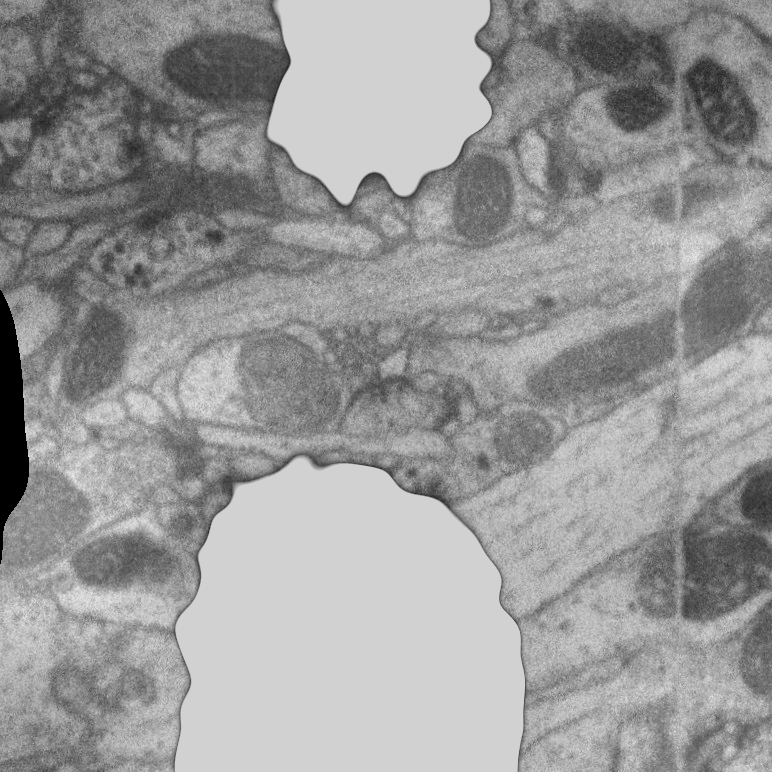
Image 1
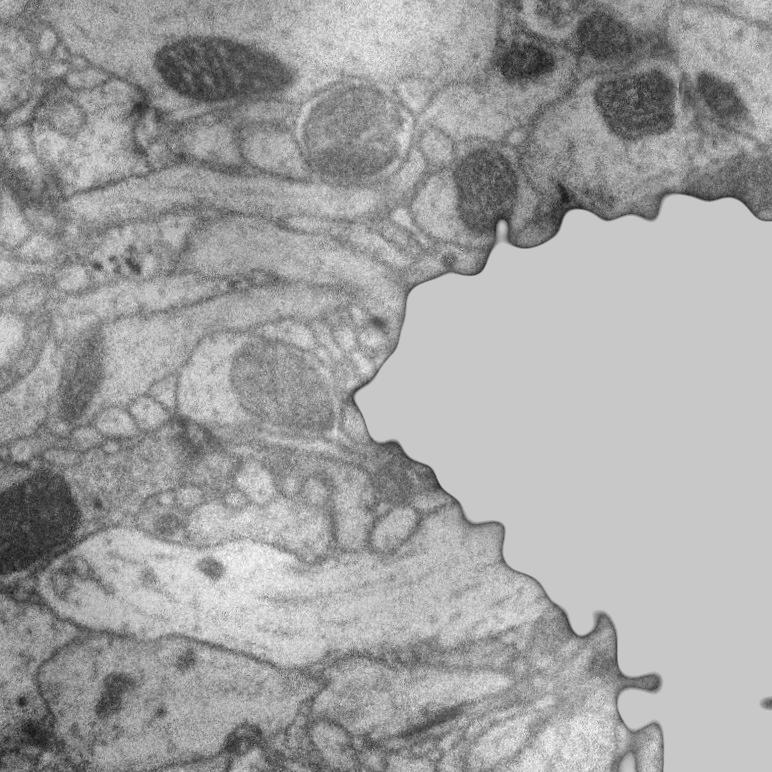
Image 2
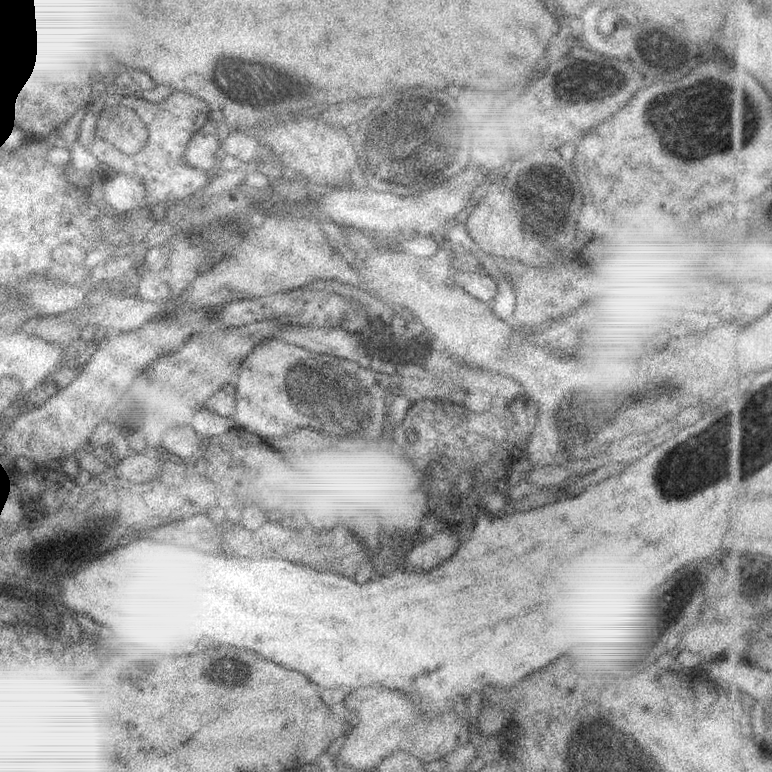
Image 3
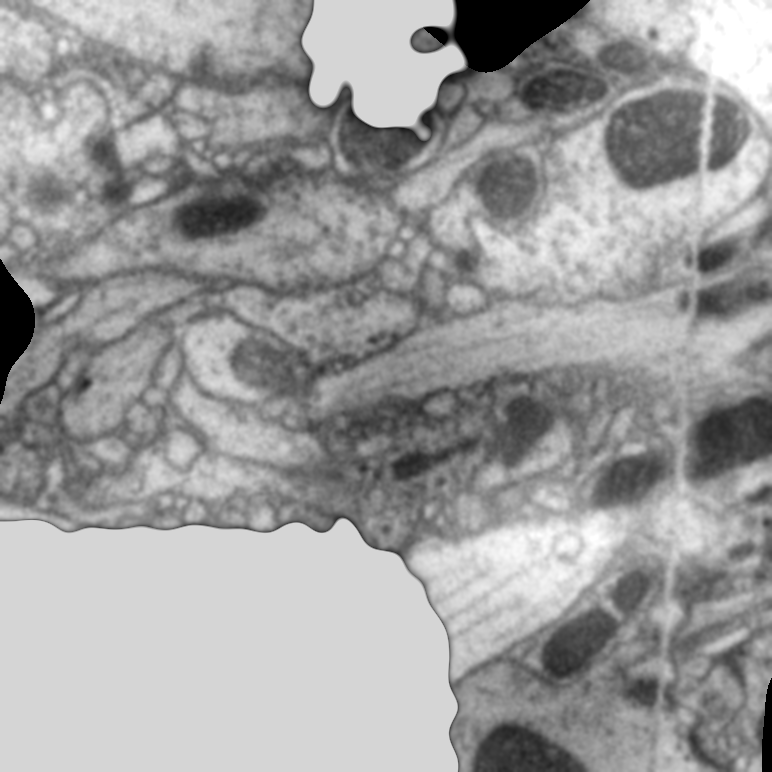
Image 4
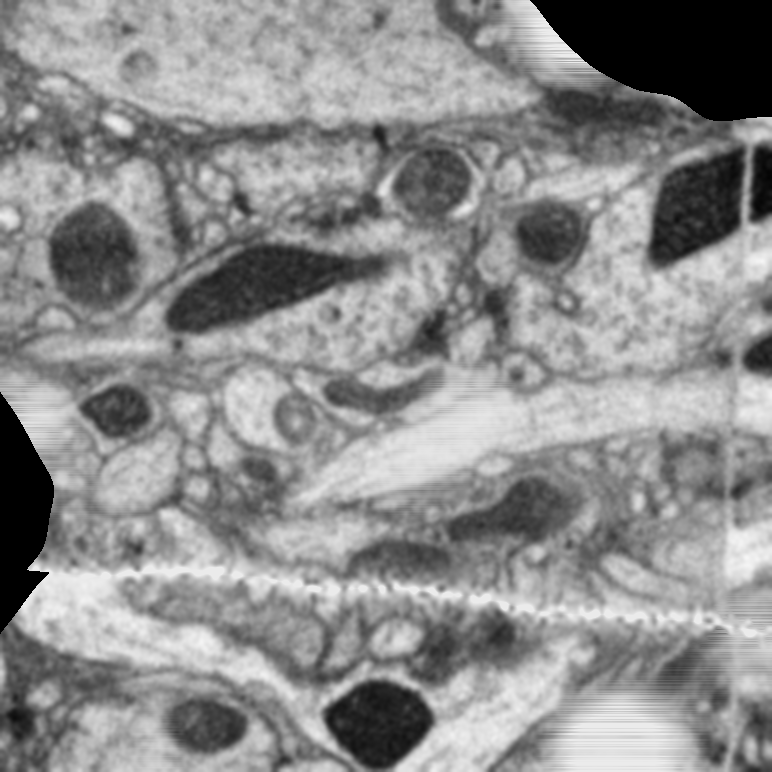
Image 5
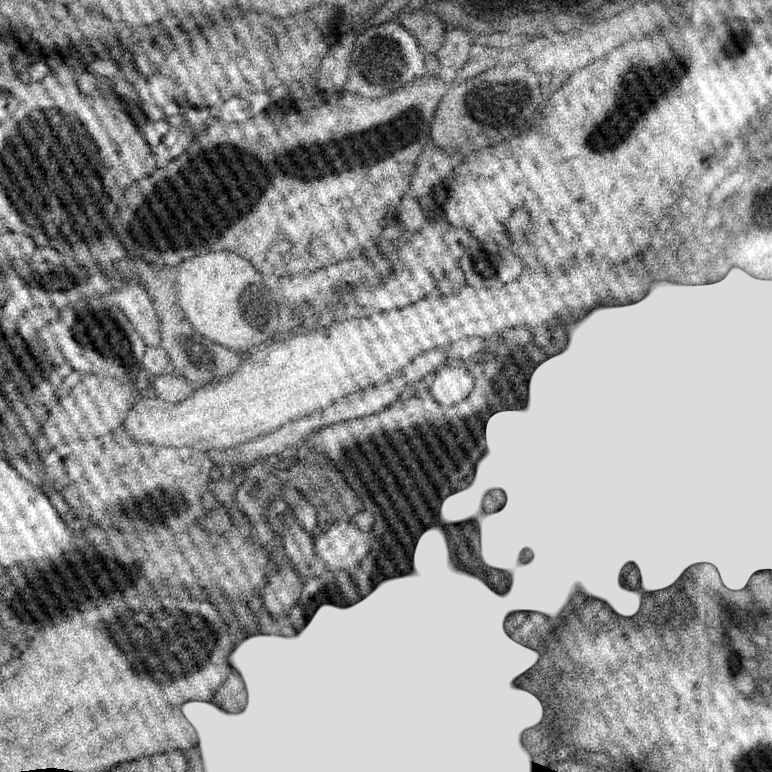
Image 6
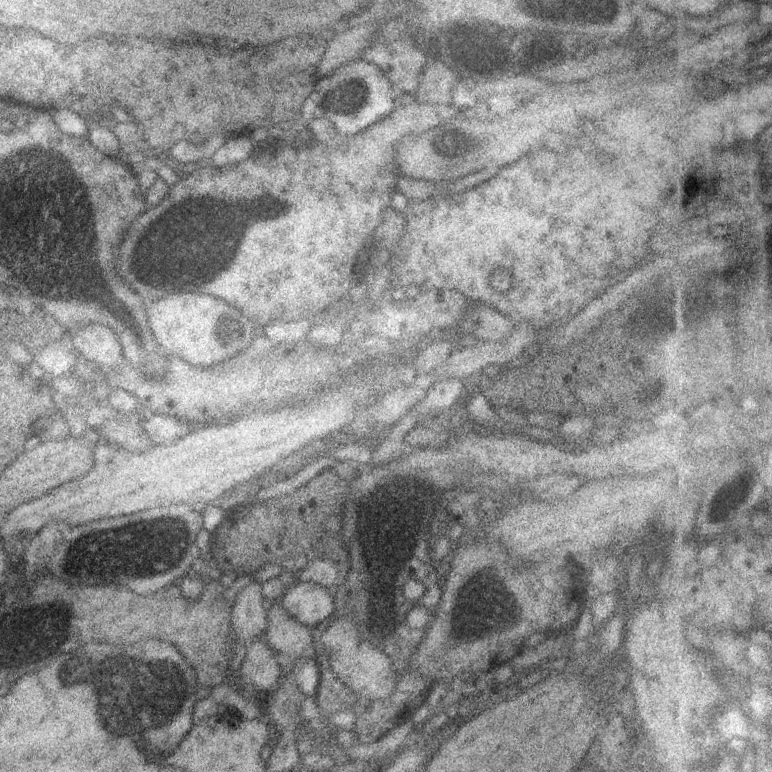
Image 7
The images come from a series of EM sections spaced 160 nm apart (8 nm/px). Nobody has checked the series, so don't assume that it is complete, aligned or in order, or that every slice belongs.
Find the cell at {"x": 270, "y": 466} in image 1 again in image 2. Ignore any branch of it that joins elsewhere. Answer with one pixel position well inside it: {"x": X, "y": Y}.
{"x": 257, "y": 480}

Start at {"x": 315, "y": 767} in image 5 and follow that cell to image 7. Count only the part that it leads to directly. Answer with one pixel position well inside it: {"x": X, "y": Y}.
{"x": 219, "y": 759}

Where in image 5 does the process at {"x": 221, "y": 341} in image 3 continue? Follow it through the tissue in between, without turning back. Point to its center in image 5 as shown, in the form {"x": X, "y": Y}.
{"x": 138, "y": 479}

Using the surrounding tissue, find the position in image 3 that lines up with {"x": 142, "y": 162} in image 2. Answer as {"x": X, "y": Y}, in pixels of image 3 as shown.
{"x": 200, "y": 173}

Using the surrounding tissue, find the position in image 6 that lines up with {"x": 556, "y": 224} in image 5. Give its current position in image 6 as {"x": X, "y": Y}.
{"x": 508, "y": 103}

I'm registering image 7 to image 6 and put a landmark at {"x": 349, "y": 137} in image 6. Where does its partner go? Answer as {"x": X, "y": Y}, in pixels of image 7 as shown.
{"x": 331, "y": 180}

